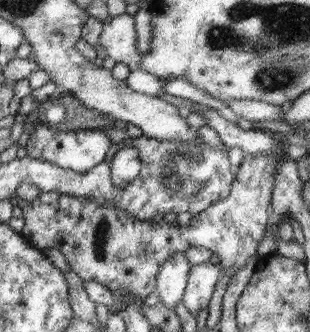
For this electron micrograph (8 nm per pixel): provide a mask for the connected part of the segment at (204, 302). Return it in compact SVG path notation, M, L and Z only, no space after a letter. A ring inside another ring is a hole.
M210 261L191 266L181 302L192 315L198 316L210 303L214 287L221 278L221 270L220 264L212 264Z

